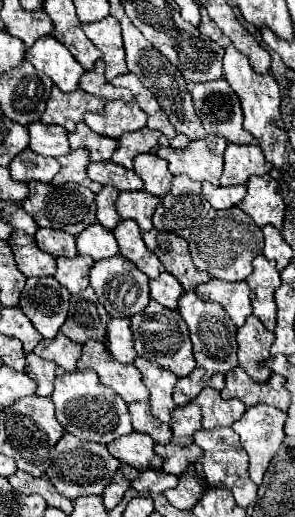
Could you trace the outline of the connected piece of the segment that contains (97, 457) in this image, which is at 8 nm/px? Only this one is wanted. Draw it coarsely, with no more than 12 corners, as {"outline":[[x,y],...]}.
{"outline":[[66,432],[46,474],[62,496],[100,496],[120,462]]}

